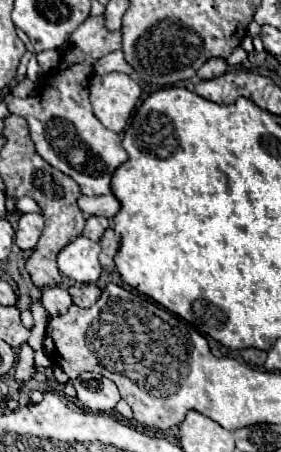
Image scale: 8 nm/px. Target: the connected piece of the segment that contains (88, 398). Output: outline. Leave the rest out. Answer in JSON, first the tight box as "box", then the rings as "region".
{"box":[73,372,121,412],"region":[[[83,372],[73,382],[73,386],[77,390],[77,400],[93,412],[113,410],[115,404],[121,400],[117,386],[97,372]]]}

